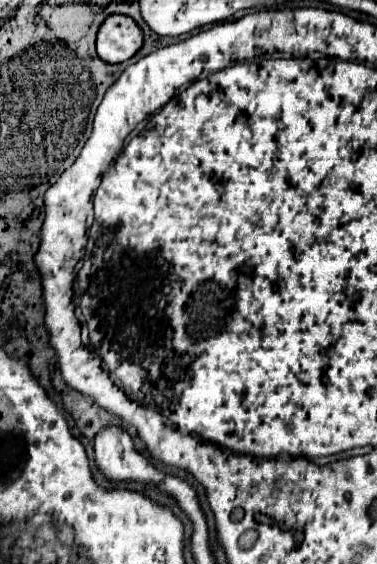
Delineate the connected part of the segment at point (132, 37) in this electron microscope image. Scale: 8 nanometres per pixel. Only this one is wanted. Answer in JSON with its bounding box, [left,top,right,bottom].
[97,16,143,64]

